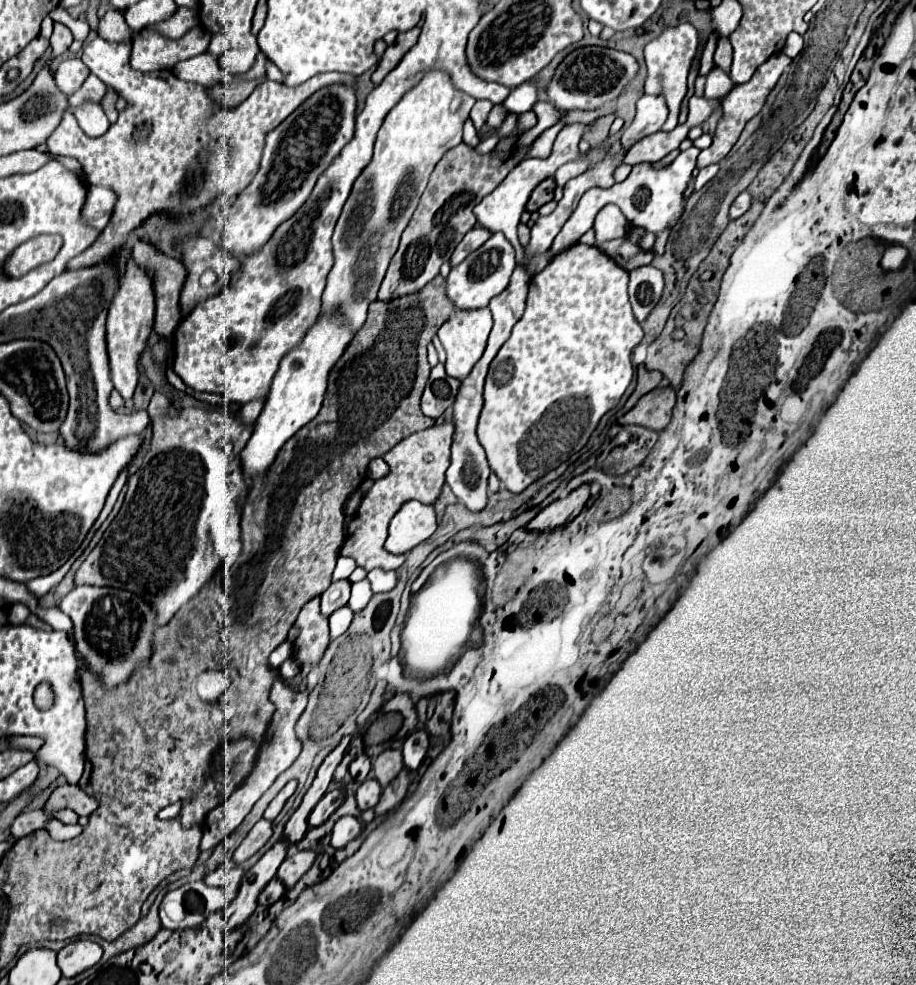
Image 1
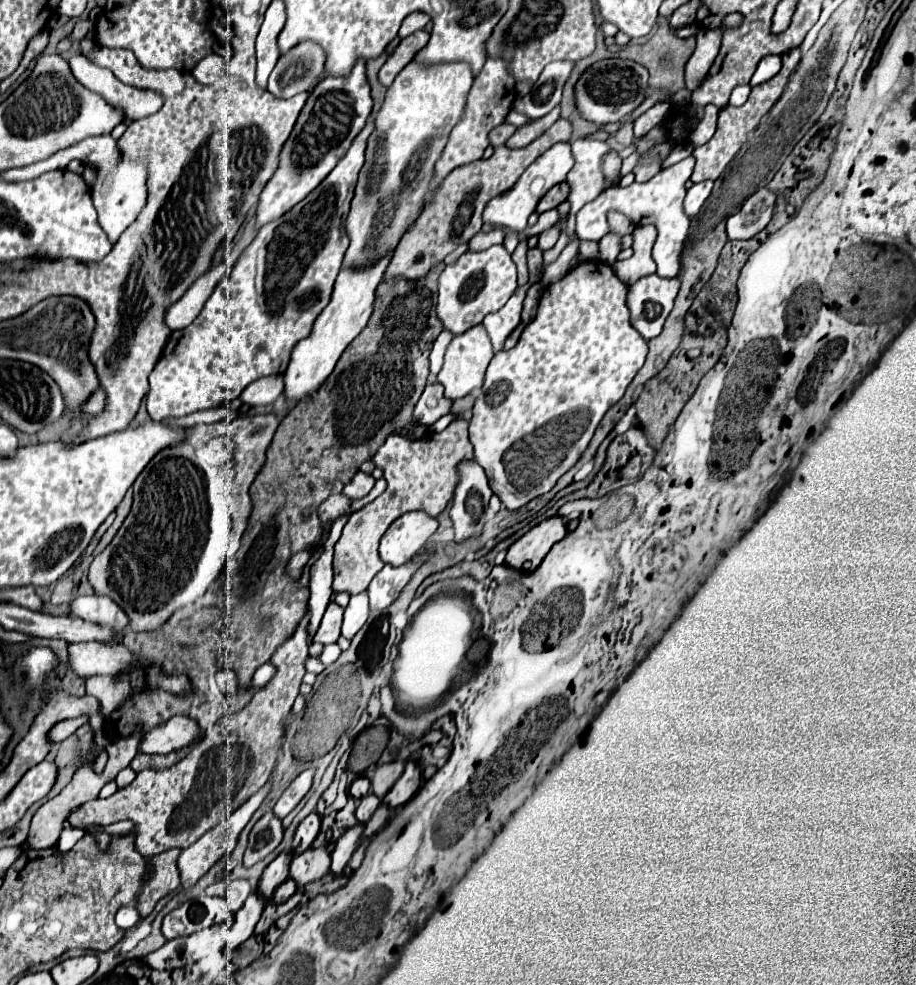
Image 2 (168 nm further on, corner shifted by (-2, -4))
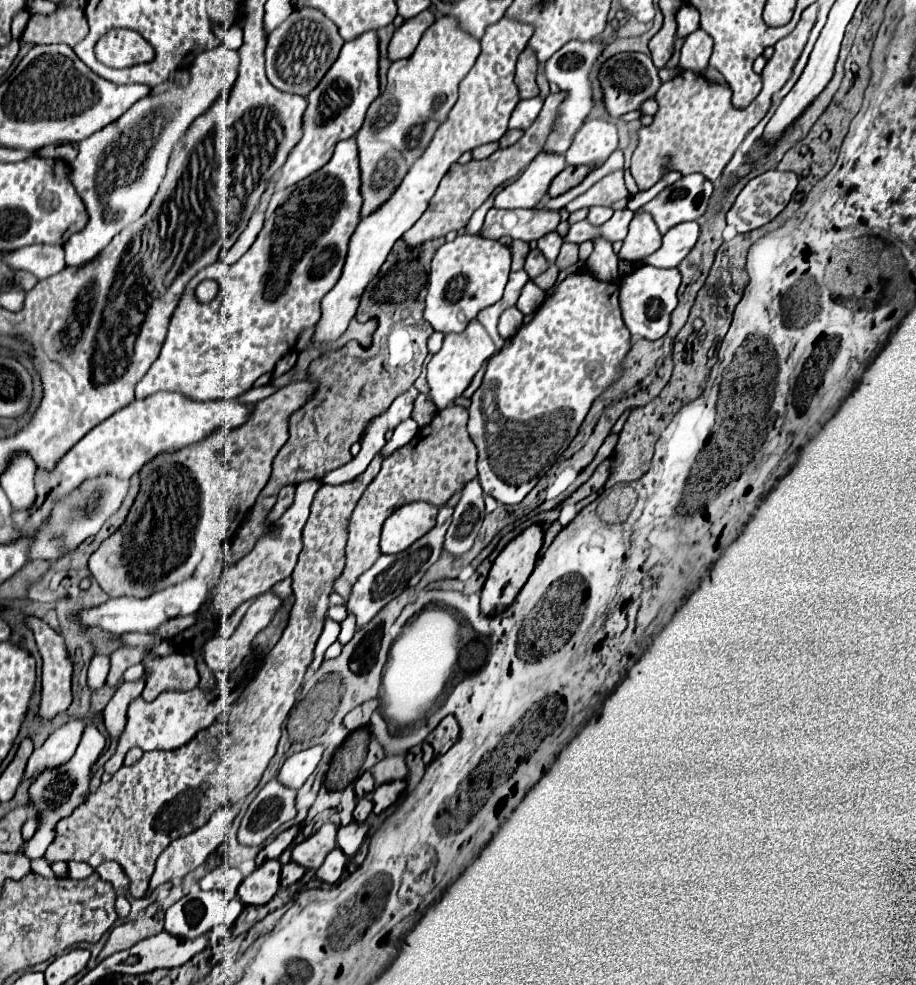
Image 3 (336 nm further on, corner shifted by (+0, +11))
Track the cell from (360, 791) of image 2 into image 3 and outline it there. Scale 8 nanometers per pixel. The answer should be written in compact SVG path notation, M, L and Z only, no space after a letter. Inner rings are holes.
M363 772L363 776L355 782L355 794L359 798L365 798L369 792L375 790L375 784L373 784L373 776L369 772Z

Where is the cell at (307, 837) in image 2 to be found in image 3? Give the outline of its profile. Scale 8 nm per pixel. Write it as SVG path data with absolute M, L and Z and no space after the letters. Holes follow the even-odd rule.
M293 826L293 828L289 828L289 830L285 830L285 832L281 832L271 844L267 844L259 854L257 854L257 858L255 858L255 862L257 862L257 866L261 866L263 864L263 860L271 860L271 858L279 858L281 856L281 852L291 844L291 840L297 836L297 832L299 832L299 826Z

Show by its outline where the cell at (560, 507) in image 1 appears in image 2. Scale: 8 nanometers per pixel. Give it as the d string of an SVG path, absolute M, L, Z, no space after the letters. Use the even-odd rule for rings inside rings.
M561 515L549 517L539 525L535 525L531 531L527 531L523 537L519 537L509 547L505 561L509 567L533 571L549 553L549 549L565 535L567 535L565 519Z

